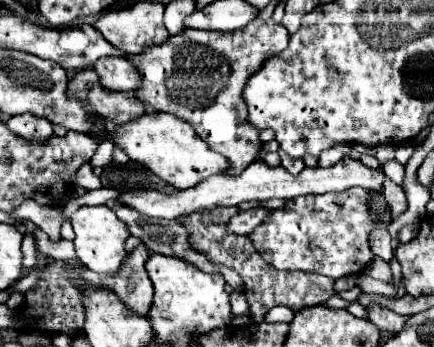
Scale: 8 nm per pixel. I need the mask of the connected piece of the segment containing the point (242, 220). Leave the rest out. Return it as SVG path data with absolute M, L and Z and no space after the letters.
M261 207L241 211L229 219L225 229L231 235L249 235L249 231L253 231L253 227L257 227L265 219L265 215L269 215L269 209L261 209Z

